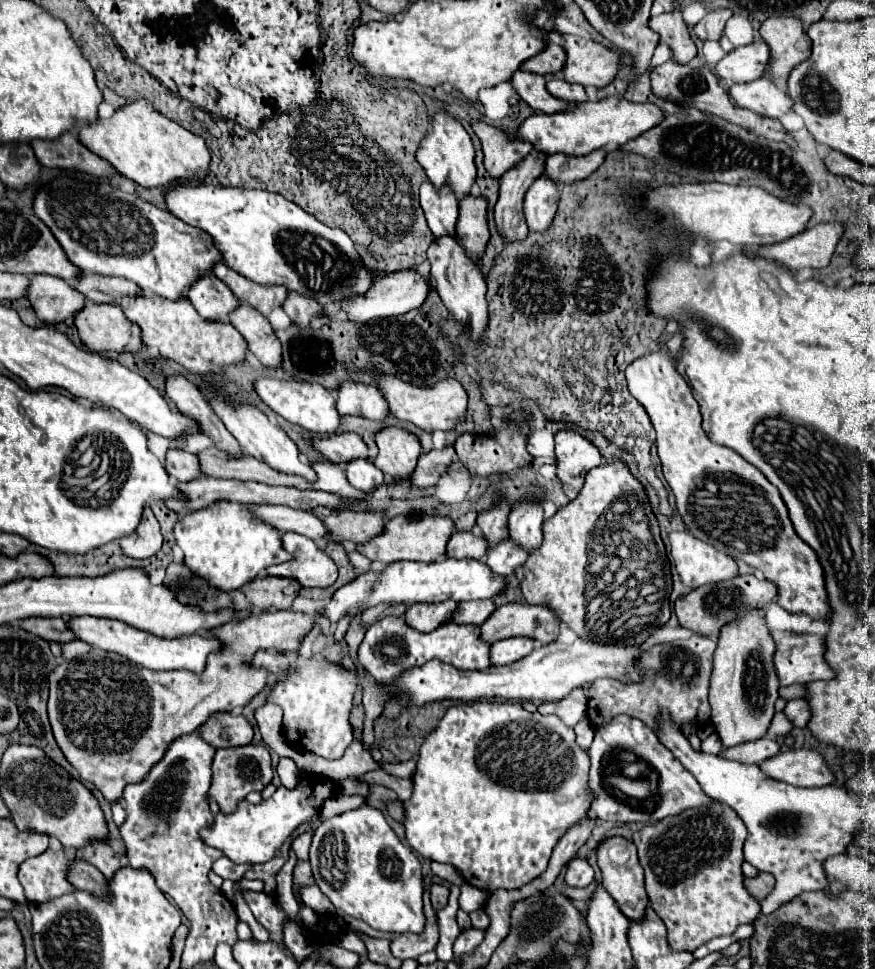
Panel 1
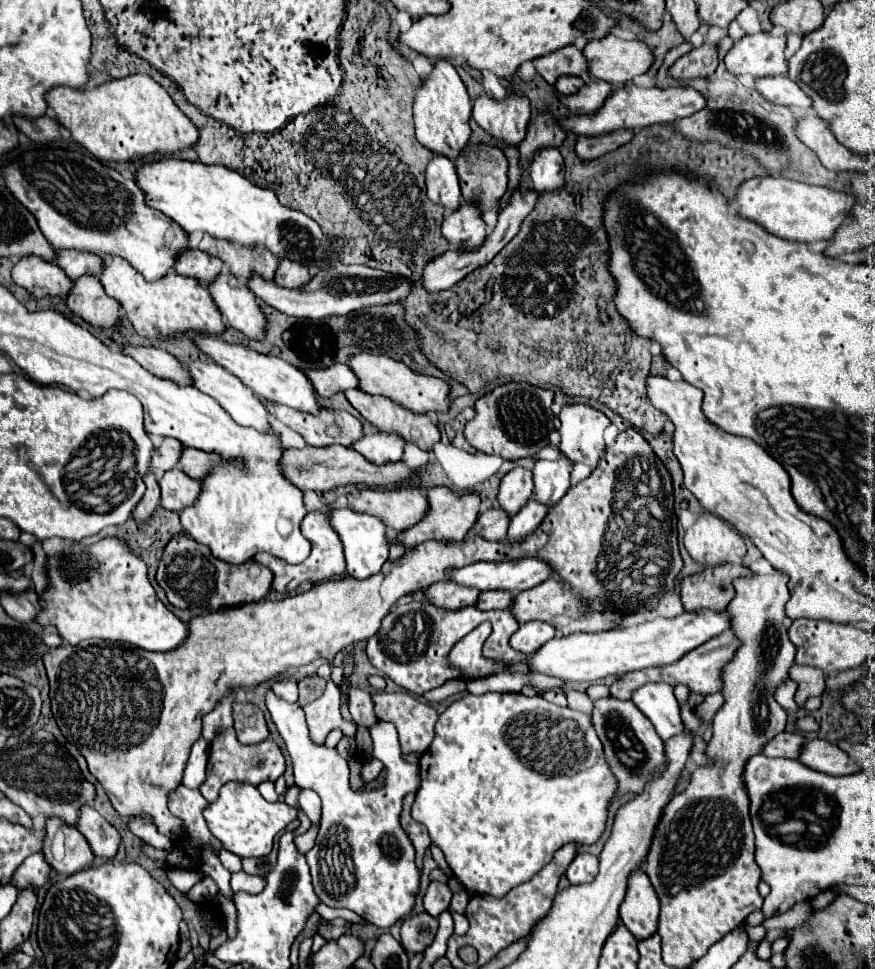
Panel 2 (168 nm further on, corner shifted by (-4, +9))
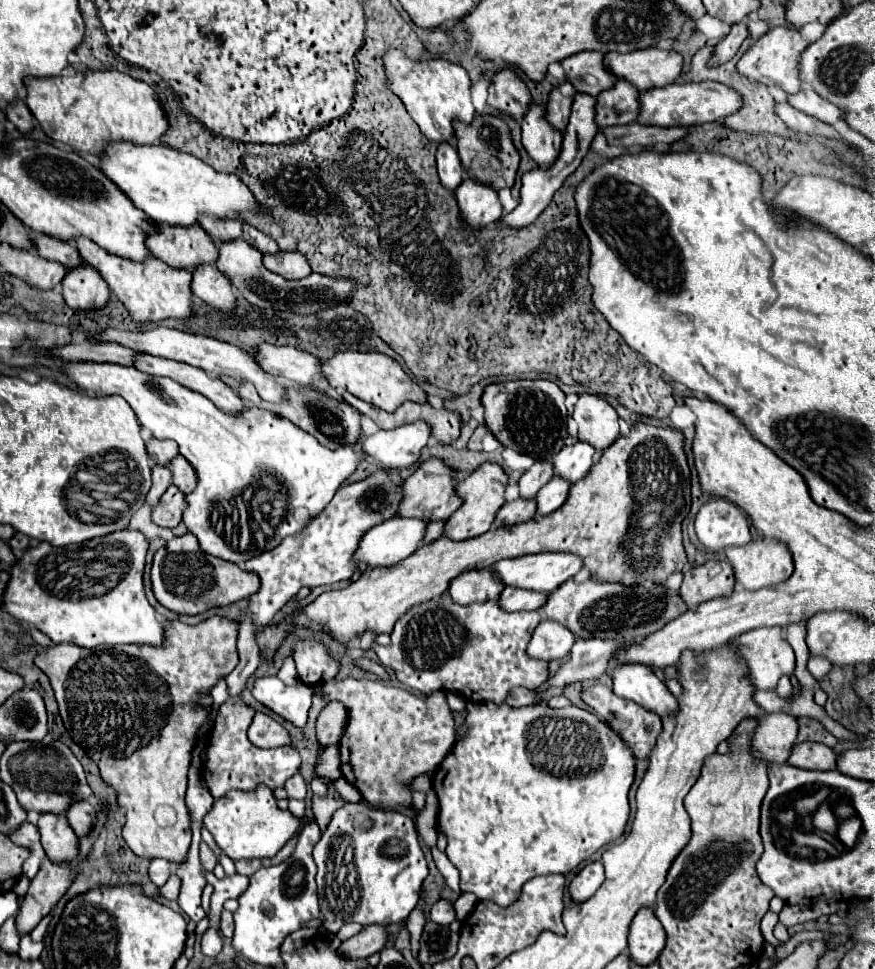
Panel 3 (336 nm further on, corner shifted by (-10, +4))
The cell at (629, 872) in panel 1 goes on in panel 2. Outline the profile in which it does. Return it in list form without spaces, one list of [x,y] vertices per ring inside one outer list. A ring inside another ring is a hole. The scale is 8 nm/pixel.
[[[635,869],[627,877],[627,893],[619,907],[621,921],[641,941],[657,931],[659,899],[643,869]]]

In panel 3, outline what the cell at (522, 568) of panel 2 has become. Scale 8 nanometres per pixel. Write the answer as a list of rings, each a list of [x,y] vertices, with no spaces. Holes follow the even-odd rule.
[[[543,552],[529,554],[521,558],[501,560],[491,570],[495,570],[503,584],[535,590],[553,592],[565,580],[573,578],[583,568],[583,558],[571,552]]]

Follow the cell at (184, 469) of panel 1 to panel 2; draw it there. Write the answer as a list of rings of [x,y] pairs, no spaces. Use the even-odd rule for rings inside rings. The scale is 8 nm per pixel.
[[[165,437],[165,441],[161,443],[161,447],[155,449],[153,453],[153,459],[151,459],[151,465],[155,469],[161,469],[161,471],[169,471],[173,467],[179,465],[179,459],[181,459],[181,453],[183,453],[183,445],[173,439],[173,437]]]

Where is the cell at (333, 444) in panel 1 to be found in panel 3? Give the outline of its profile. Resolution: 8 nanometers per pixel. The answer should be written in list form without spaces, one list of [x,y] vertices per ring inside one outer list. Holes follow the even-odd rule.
[[[239,382],[239,390],[237,390],[239,398],[247,404],[255,404],[259,408],[265,408],[265,410],[271,410],[287,420],[291,420],[295,426],[303,428],[305,432],[311,432],[319,444],[335,450],[343,444],[353,444],[355,440],[359,440],[361,436],[361,424],[359,424],[359,412],[345,404],[345,402],[339,402],[339,400],[333,400],[329,398],[327,394],[319,392],[319,390],[311,390],[309,386],[297,386],[297,388],[289,388],[287,390],[287,398],[281,402],[281,404],[275,404],[275,402],[265,402],[261,400],[261,396],[257,394],[255,386],[251,382]]]

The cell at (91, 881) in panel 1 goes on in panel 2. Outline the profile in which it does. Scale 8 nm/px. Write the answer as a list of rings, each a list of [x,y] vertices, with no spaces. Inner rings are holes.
[[[47,819],[47,835],[45,835],[43,853],[45,853],[45,859],[51,863],[51,867],[61,875],[73,875],[81,869],[91,867],[95,861],[95,855],[89,847],[87,839],[75,827],[61,823],[61,819]],[[57,831],[61,831],[65,835],[65,857],[61,861],[57,861],[51,853],[53,835]]]

